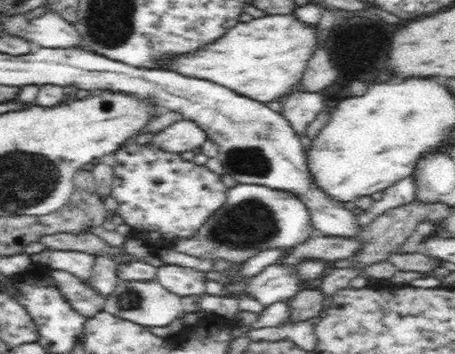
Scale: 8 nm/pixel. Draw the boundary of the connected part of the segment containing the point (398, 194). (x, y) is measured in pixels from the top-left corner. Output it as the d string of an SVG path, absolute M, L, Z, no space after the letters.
M410 176L409 178L400 180L400 182L382 192L381 200L375 200L368 210L356 216L356 225L364 228L384 211L414 201L416 189L416 177Z

